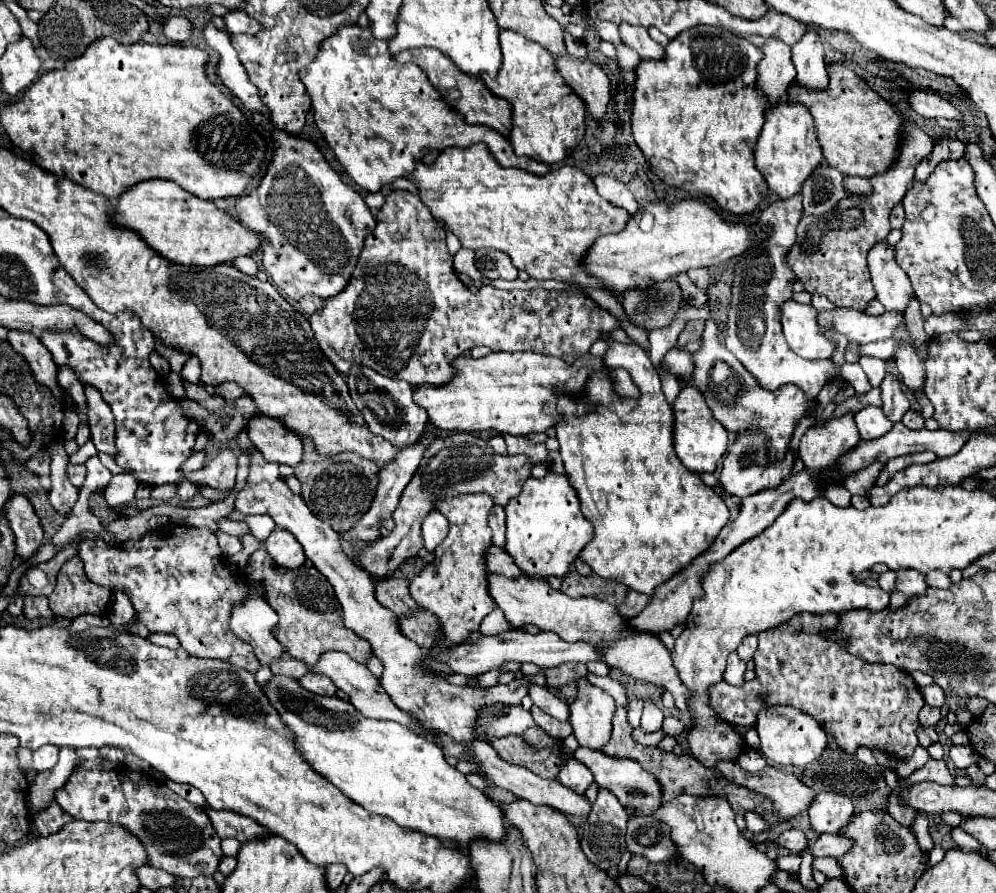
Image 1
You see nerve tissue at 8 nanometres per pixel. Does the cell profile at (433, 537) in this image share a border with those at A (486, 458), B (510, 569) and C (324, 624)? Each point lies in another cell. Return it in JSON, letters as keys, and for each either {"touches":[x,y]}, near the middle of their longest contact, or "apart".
{"A":{"touches":[421,525]},"B":"apart","C":"apart"}

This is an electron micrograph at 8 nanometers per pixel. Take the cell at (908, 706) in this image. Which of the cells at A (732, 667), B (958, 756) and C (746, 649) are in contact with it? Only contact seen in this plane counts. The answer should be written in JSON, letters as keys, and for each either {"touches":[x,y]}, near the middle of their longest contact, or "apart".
{"A":{"touches":[732,684]},"B":"apart","C":{"touches":[757,647]}}

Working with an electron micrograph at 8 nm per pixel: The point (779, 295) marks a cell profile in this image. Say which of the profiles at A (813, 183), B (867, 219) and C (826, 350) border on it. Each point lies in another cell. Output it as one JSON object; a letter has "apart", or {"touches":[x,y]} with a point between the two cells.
{"A":{"touches":[801,203]},"B":{"touches":[790,248]},"C":{"touches":[787,341]}}

